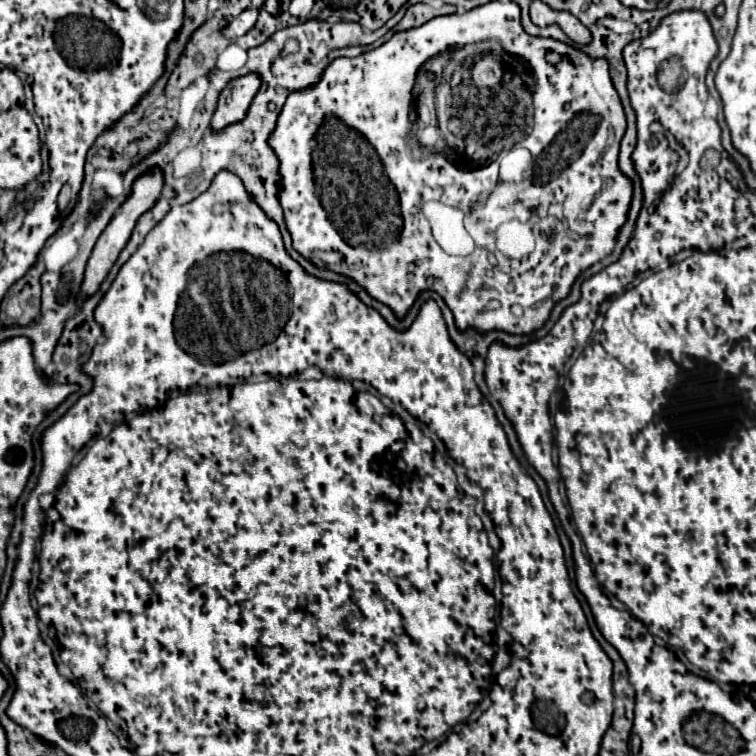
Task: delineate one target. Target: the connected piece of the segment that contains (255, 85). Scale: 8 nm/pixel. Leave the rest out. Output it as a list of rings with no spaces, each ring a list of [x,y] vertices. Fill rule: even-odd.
[[[256,72],[230,80],[220,94],[218,108],[212,118],[212,128],[220,130],[232,122],[240,122],[240,118],[244,118],[244,114],[248,112],[248,106],[256,96],[260,84],[262,80]]]

